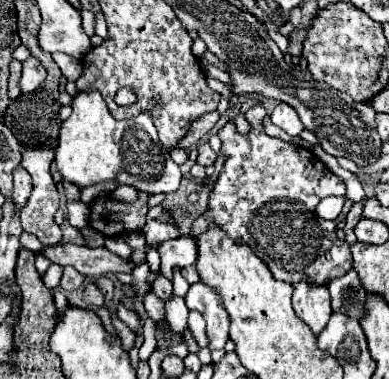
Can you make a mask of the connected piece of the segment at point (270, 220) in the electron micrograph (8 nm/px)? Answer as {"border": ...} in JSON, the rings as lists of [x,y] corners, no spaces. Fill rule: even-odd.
{"border":[[[262,105],[248,109],[244,117],[252,125],[252,131],[248,135],[240,135],[236,131],[234,121],[228,121],[218,131],[226,161],[218,179],[214,181],[214,189],[210,191],[208,209],[204,211],[204,215],[196,219],[196,225],[200,225],[200,231],[204,231],[208,223],[216,221],[222,229],[226,229],[226,233],[230,233],[230,237],[240,239],[242,243],[250,245],[252,251],[270,267],[274,279],[280,279],[292,285],[304,279],[308,279],[312,285],[328,285],[332,279],[350,271],[354,263],[352,263],[350,245],[338,239],[340,219],[334,219],[334,221],[322,219],[316,213],[316,205],[328,195],[346,197],[346,185],[310,149],[266,135],[264,125],[262,125],[262,119],[266,117],[266,109]]]}

